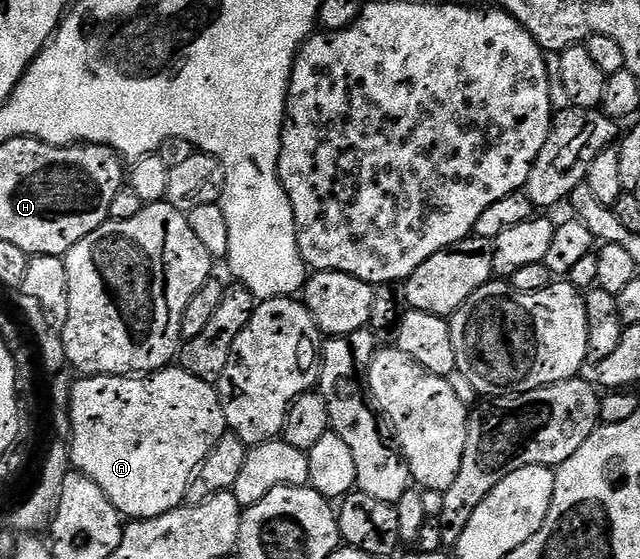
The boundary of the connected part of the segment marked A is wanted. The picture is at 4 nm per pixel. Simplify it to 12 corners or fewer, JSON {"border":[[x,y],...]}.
{"border":[[180,368],[74,381],[71,462],[126,519],[186,501],[227,432]]}

